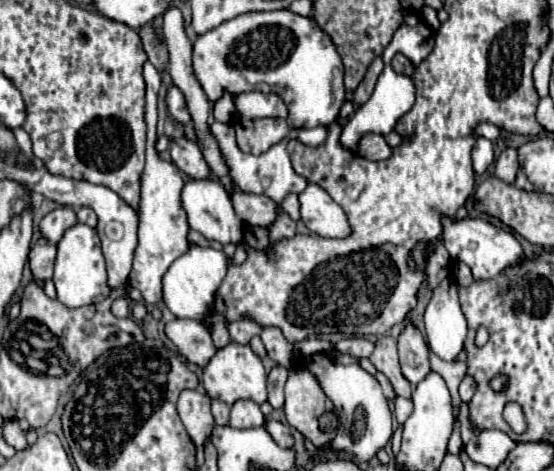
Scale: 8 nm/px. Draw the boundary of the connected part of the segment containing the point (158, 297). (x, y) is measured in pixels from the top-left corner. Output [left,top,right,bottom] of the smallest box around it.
[130,61,190,305]

